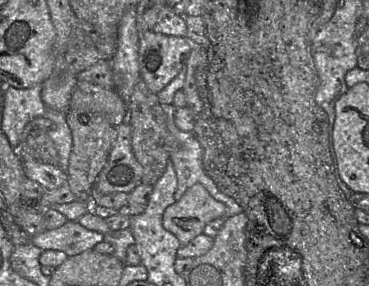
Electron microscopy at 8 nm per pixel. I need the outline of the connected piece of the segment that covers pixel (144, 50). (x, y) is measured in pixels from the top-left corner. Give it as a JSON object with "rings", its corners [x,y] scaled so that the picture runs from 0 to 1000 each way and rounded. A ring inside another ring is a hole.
{"rings":[[[398,108],[377,122],[377,255],[420,329],[439,318],[507,227],[520,150],[504,129],[469,129]]]}

